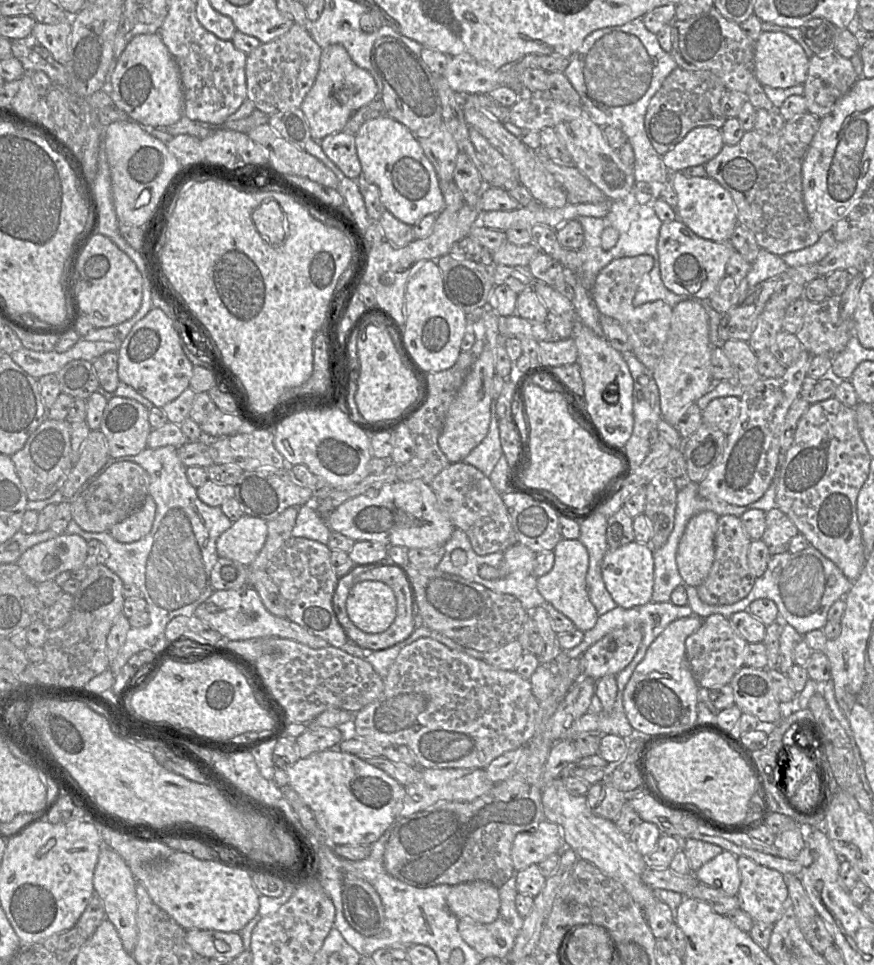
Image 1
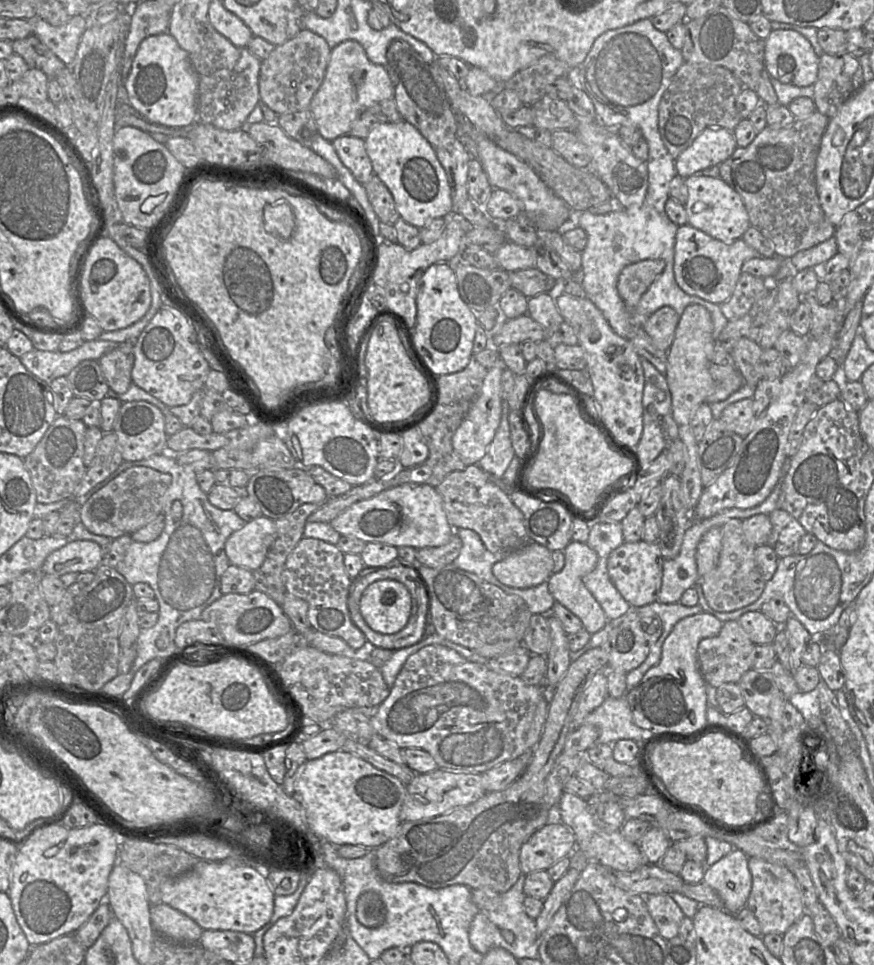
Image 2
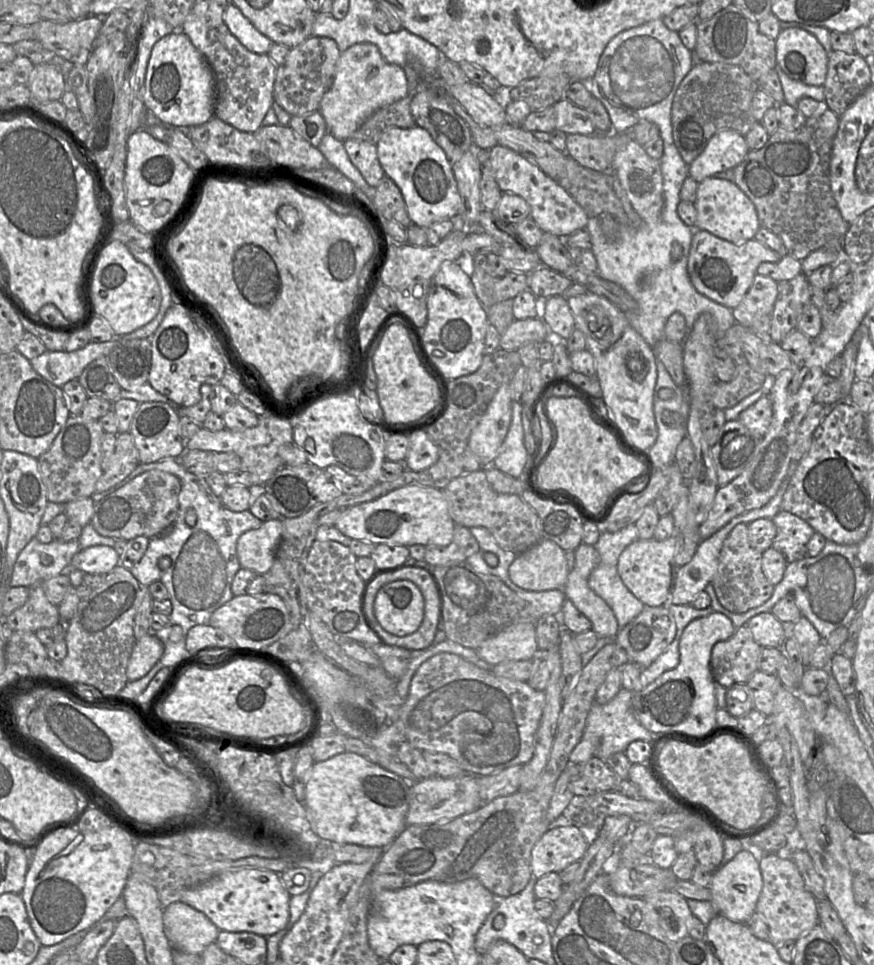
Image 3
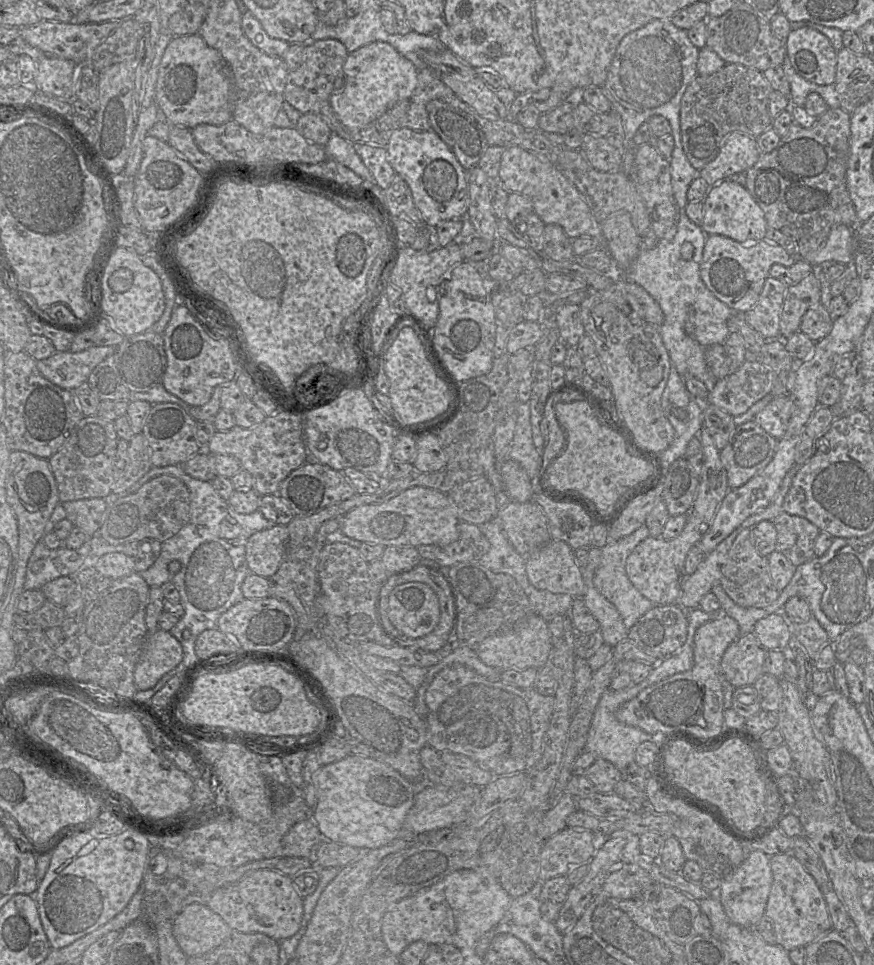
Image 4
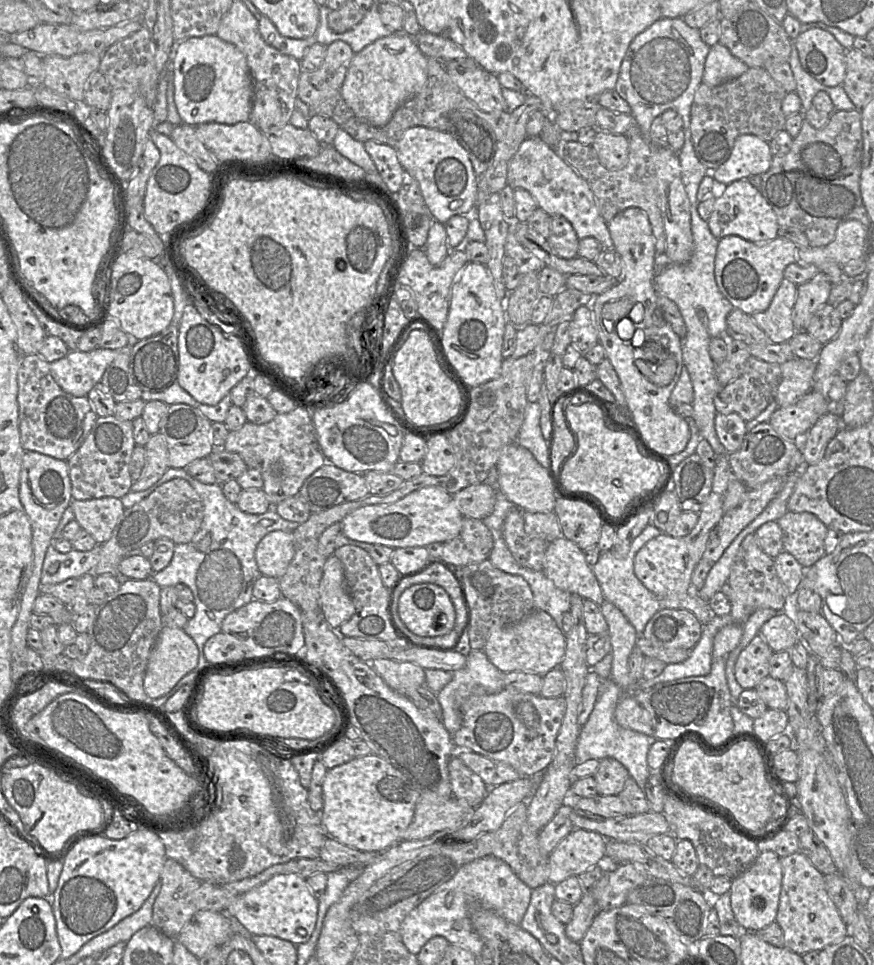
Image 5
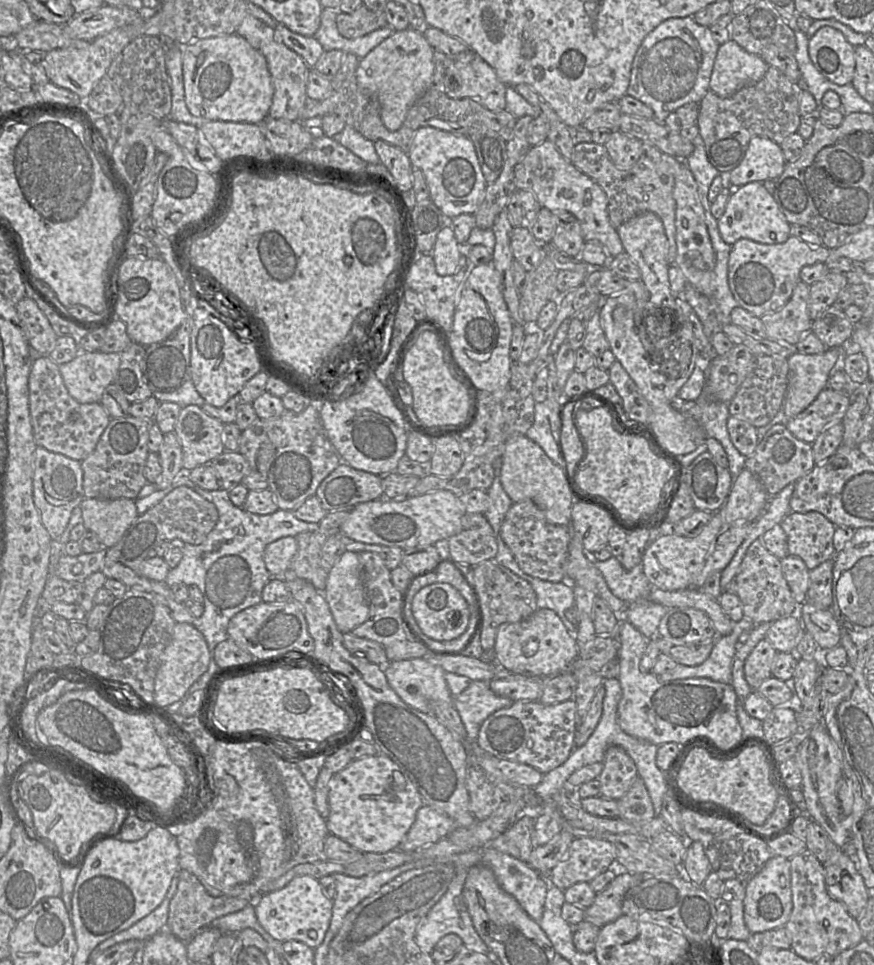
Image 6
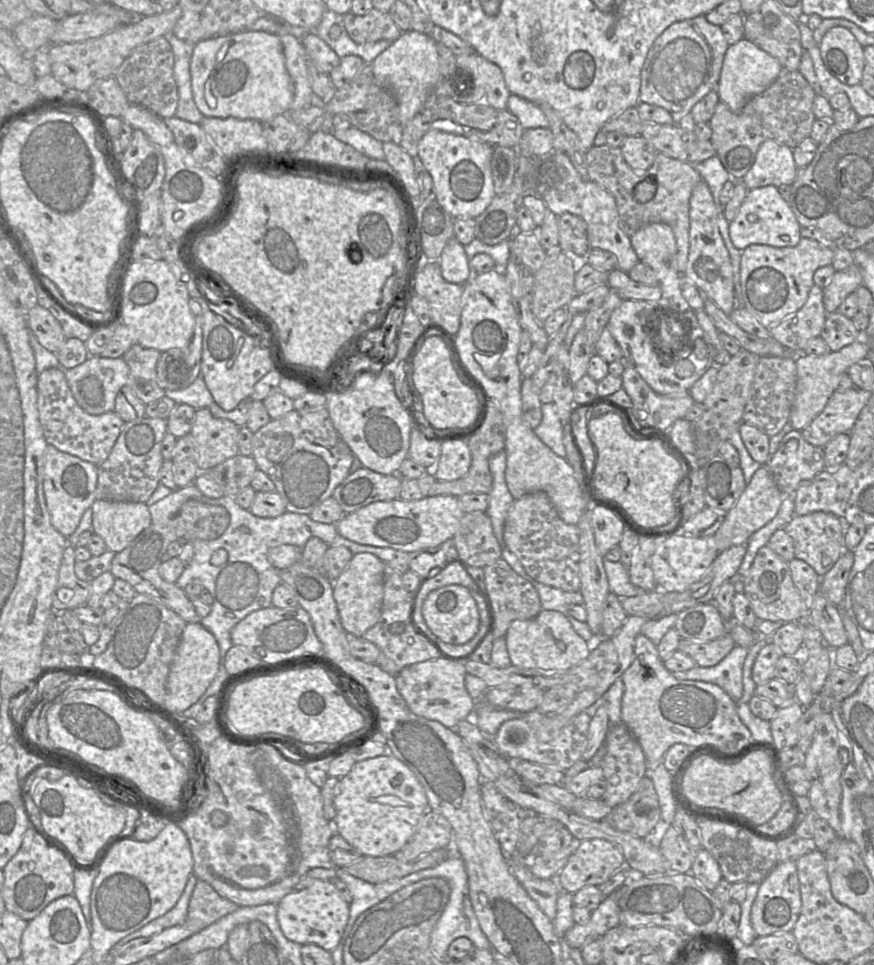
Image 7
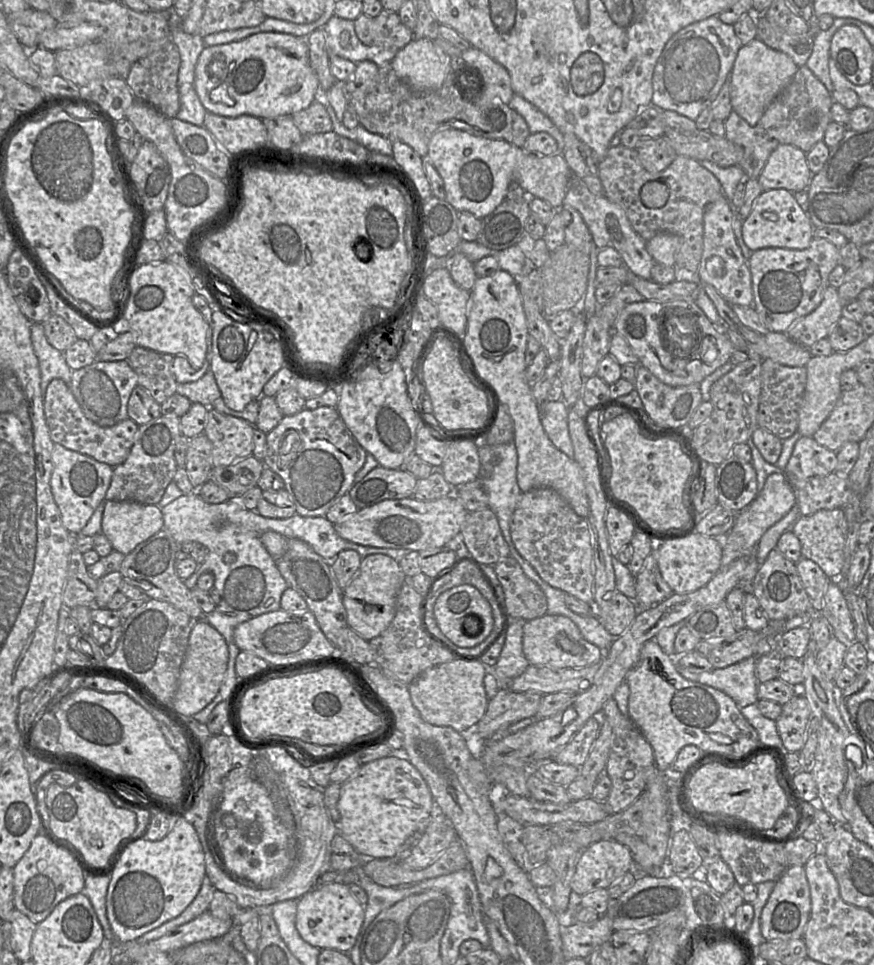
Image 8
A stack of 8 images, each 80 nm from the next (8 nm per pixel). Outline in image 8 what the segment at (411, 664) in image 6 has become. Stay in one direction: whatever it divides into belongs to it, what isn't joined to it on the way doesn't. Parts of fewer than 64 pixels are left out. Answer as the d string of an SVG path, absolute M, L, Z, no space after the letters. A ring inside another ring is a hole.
M461 658L431 667L408 685L413 705L433 725L451 727L459 733L473 732L486 712L489 698L484 688L488 668L479 659Z

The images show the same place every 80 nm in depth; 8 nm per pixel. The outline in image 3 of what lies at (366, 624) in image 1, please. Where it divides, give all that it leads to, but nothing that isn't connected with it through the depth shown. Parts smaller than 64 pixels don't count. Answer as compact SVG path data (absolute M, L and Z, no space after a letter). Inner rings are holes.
M399 580L379 589L374 600L374 615L386 632L406 636L420 627L424 606L420 589L411 581Z

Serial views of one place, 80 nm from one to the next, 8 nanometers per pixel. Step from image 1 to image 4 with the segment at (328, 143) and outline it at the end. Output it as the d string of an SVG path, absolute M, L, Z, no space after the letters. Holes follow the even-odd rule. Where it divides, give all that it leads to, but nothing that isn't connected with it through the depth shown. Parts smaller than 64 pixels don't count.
M354 143L353 147L371 173L375 184L380 189L386 189L396 174L387 159L386 148L368 143Z

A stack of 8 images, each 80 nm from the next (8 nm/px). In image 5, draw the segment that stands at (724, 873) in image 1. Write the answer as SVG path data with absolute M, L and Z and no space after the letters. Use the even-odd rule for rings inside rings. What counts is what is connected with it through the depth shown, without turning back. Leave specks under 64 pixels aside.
M762 851L755 861L740 875L732 879L728 892L733 914L747 931L755 932L775 922L782 885L780 857L771 851Z

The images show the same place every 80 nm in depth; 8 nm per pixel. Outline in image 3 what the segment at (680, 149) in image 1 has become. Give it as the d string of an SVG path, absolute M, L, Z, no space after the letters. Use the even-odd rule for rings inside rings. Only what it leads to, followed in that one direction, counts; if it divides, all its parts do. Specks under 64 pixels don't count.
M734 130L721 131L712 137L705 150L688 165L689 177L699 183L717 173L733 170L749 151L744 135Z

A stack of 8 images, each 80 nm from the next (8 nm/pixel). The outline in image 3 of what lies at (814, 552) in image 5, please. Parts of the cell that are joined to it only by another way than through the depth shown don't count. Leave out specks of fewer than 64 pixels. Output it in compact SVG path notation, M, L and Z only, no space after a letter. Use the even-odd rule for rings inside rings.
M780 510L772 521L776 526L772 548L781 553L788 563L808 556L807 544L815 531L805 520Z

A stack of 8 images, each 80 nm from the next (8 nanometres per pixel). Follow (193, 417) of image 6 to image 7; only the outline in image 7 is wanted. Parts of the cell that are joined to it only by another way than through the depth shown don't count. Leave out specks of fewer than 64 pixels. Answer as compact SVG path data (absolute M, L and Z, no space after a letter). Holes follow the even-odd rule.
M208 408L195 412L190 430L197 443L197 465L210 470L239 454L239 426L230 420L215 417Z

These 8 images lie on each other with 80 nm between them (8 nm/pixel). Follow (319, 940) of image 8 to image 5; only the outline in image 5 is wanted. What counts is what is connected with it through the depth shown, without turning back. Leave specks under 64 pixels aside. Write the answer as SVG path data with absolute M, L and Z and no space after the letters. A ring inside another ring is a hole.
M277 874L236 898L226 913L238 920L250 935L277 937L298 945L311 938L318 918L318 908L318 897L311 893L305 877Z

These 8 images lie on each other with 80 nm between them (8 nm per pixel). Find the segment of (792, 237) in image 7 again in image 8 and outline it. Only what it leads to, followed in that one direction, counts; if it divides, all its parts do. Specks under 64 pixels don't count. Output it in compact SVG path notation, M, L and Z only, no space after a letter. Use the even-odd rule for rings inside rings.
M785 189L764 190L753 202L751 211L741 223L741 237L752 251L762 248L787 248L803 250L814 239L814 225L795 199L794 193Z

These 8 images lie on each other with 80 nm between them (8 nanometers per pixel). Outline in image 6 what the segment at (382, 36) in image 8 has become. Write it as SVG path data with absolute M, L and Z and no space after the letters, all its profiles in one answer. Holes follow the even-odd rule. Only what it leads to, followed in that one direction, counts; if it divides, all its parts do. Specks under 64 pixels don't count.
M361 5L352 12L339 12L336 16L336 26L345 38L357 38L388 24L384 12L374 12Z

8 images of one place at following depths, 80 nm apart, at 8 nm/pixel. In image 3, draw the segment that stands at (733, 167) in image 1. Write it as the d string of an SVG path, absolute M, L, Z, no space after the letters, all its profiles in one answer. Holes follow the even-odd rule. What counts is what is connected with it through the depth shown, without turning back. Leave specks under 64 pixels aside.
M822 106L822 110L819 112L819 114L807 118L807 121L803 126L797 129L786 129L784 127L780 127L775 133L770 135L769 140L764 147L758 150L750 150L745 159L733 169L733 182L750 198L755 205L761 227L766 228L778 235L786 247L788 253L787 255L797 258L798 260L803 260L810 253L821 248L837 248L837 250L840 250L843 236L850 226L850 224L842 217L838 209L837 202L831 190L829 177L833 142L839 128L839 122L840 116L838 116L832 110Z

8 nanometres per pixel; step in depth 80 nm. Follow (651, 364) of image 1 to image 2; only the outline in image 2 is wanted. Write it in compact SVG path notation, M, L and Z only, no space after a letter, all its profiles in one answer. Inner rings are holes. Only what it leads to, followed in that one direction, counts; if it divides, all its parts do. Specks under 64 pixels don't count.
M643 260L627 265L617 280L617 291L627 309L635 309L641 296L663 271L663 260ZM663 306L651 314L642 324L656 349L667 352L670 348L680 315L675 309Z

